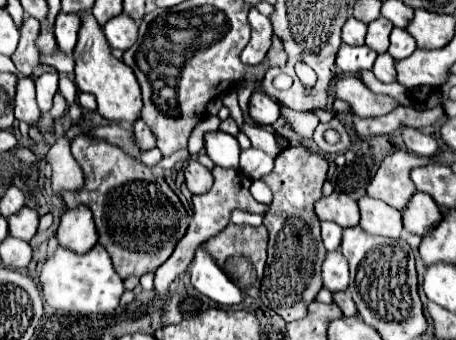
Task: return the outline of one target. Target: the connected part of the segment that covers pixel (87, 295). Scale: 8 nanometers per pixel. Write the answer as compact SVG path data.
M97 244L87 254L75 254L69 248L59 246L51 258L45 260L39 286L45 302L57 313L81 316L112 314L119 306L123 294L123 280L111 266L107 250Z

